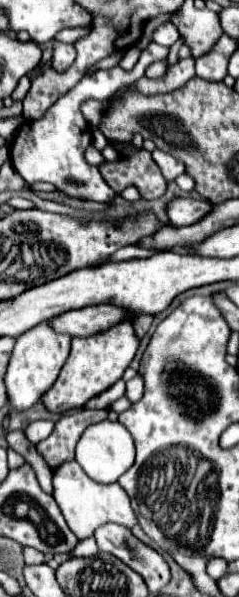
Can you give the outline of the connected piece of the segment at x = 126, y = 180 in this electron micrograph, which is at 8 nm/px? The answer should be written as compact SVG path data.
M145 149L115 163L105 161L99 171L115 193L121 193L125 187L133 185L139 189L143 199L157 199L167 189L167 181L163 179L157 163L151 159L151 153Z

